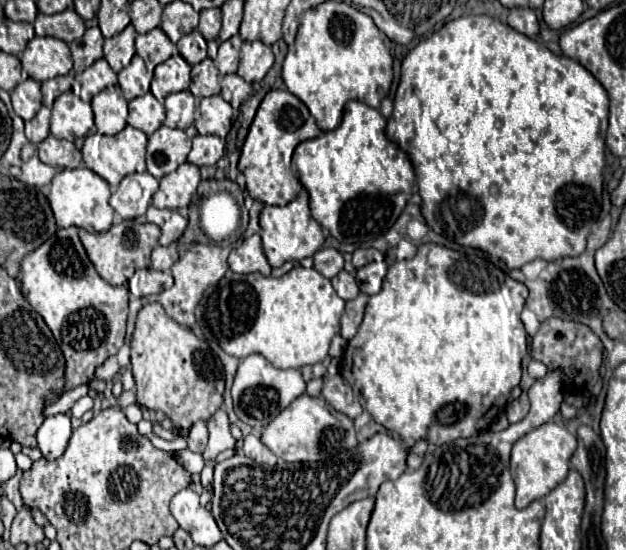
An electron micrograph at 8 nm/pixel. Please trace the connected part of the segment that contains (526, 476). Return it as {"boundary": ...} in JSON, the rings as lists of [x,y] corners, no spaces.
{"boundary":[[[553,421],[543,423],[541,427],[521,437],[511,451],[511,475],[517,487],[515,505],[523,509],[531,501],[543,499],[551,489],[555,489],[555,485],[559,485],[559,481],[563,481],[563,477],[567,477],[569,473],[569,461],[575,449],[577,449],[577,437],[569,433],[563,425],[557,425]]]}

